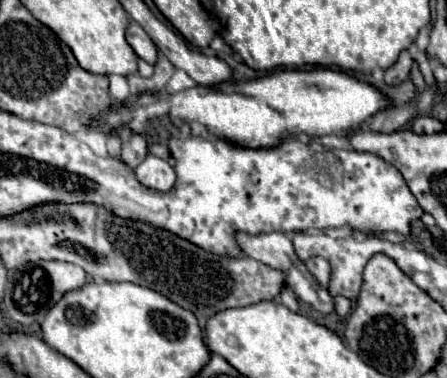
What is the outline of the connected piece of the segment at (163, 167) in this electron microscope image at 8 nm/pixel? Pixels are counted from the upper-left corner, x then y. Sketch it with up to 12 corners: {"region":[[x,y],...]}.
{"region":[[155,155],[135,169],[145,187],[169,191],[173,167]]}

